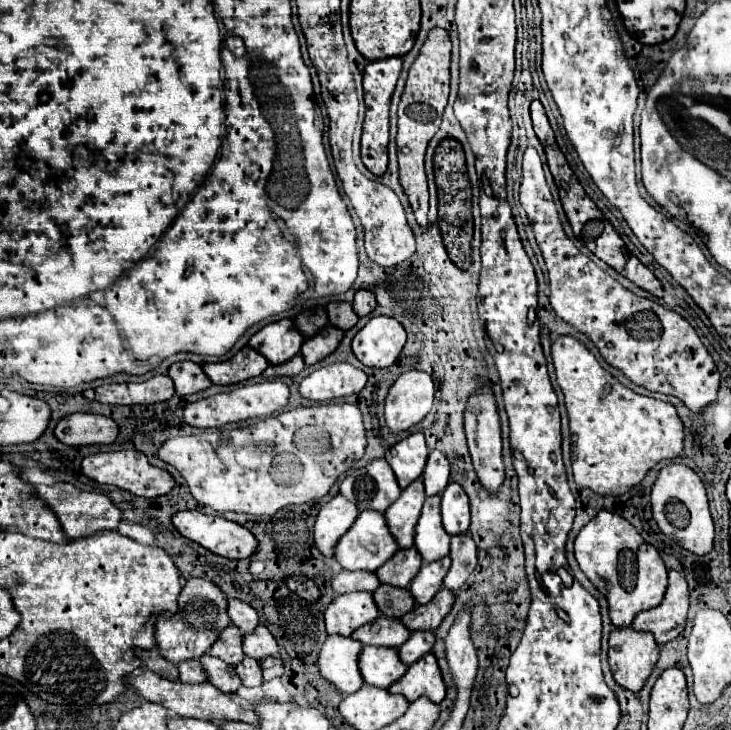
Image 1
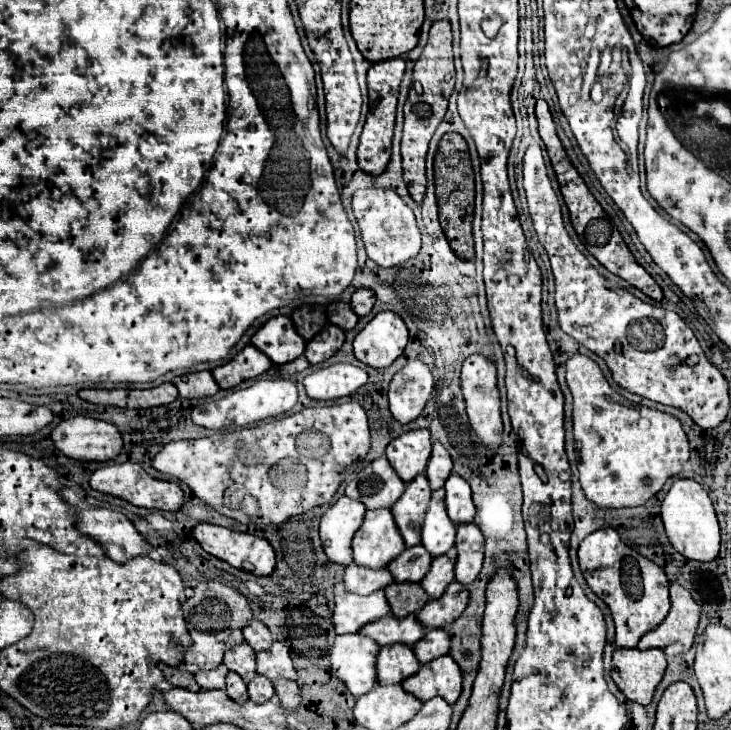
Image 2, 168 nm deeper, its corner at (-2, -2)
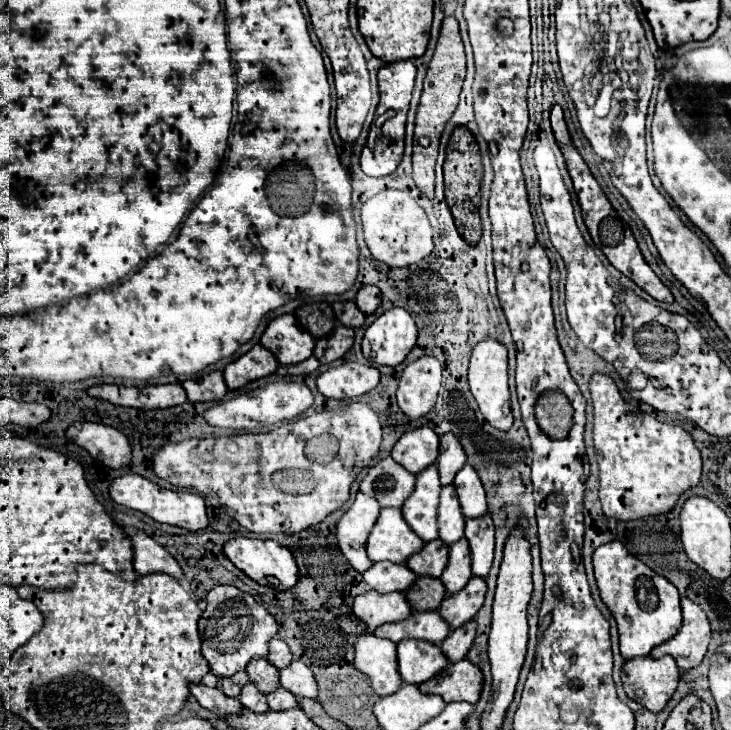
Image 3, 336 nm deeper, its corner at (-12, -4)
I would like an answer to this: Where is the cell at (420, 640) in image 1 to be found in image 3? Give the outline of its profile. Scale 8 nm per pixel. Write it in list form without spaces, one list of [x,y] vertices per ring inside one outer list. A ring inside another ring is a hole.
[[[474,620],[466,622],[464,626],[460,626],[456,630],[450,630],[448,638],[442,640],[442,644],[440,644],[448,662],[458,662],[458,660],[466,658],[470,646],[472,646],[474,634],[476,634],[476,622]]]

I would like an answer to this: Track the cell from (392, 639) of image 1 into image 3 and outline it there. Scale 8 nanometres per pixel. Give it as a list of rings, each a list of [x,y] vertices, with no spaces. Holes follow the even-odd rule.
[[[412,612],[402,622],[382,624],[374,630],[374,636],[388,638],[392,642],[400,642],[406,638],[426,640],[432,644],[440,644],[450,632],[450,626],[440,618],[438,612]]]

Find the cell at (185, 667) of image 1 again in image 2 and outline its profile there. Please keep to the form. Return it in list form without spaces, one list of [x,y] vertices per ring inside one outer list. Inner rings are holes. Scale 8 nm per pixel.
[[[222,664],[218,670],[200,670],[194,674],[194,678],[204,690],[222,690],[226,686],[226,674],[228,670]]]

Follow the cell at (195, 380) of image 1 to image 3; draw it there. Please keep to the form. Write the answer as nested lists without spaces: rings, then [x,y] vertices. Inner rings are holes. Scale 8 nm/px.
[[[212,372],[200,380],[184,380],[182,382],[190,402],[212,402],[222,400],[228,392],[222,372]]]

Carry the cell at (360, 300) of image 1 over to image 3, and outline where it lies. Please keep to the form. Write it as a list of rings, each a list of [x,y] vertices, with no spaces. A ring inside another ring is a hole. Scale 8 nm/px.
[[[362,286],[360,292],[356,294],[356,306],[364,314],[374,314],[376,308],[380,306],[380,290],[376,286]]]

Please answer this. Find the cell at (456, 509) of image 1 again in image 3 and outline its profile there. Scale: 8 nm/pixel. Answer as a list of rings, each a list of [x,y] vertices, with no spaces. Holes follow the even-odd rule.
[[[466,464],[456,474],[454,486],[456,486],[458,498],[460,498],[462,514],[466,518],[480,518],[486,514],[486,494],[484,494],[480,478],[472,466]]]

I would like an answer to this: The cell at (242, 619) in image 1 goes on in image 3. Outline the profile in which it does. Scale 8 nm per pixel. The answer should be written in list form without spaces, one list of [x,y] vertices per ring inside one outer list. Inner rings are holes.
[[[272,638],[268,644],[268,660],[276,666],[276,668],[286,668],[292,662],[292,652],[288,648],[288,644],[280,638]]]

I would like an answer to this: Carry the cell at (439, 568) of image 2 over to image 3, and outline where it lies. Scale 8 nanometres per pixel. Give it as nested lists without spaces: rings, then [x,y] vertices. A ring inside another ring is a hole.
[[[462,538],[462,540],[458,540],[456,544],[450,546],[448,566],[444,568],[440,580],[442,580],[448,594],[456,594],[466,586],[466,582],[470,578],[472,578],[472,572],[470,572],[470,548],[468,548],[466,538]]]

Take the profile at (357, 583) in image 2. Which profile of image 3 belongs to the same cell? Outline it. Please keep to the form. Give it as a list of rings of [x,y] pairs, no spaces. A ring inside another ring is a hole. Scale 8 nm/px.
[[[376,562],[362,576],[370,590],[382,594],[394,590],[406,590],[416,580],[416,574],[406,564],[394,564],[394,562]]]

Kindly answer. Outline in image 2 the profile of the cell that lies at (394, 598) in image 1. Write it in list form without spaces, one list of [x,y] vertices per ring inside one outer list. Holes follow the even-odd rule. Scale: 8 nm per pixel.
[[[392,582],[390,586],[384,588],[384,592],[390,602],[392,614],[396,618],[416,614],[430,600],[430,596],[424,592],[424,588],[416,582]]]

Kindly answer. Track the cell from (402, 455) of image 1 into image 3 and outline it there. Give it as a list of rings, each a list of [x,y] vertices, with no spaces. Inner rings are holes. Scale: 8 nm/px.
[[[428,426],[402,434],[392,448],[392,458],[412,474],[422,472],[438,458],[438,434]]]

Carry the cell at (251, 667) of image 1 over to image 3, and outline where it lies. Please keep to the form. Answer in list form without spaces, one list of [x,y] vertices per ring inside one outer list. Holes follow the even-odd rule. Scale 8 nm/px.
[[[278,686],[274,692],[266,694],[268,698],[268,706],[270,710],[288,710],[288,708],[296,708],[298,700],[296,696],[292,696],[288,690],[284,690],[282,686]]]

